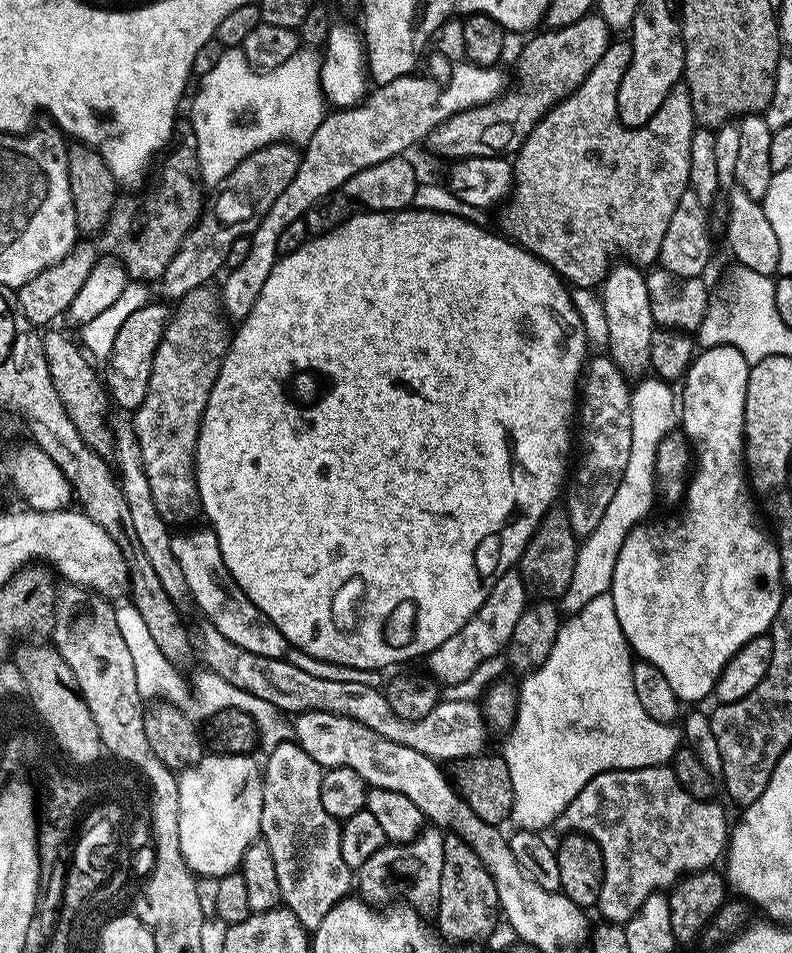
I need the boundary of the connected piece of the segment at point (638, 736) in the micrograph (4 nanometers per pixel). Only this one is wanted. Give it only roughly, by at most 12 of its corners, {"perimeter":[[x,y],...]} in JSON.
{"perimeter":[[614,598],[518,684],[511,823],[544,830],[598,774],[667,765]]}

